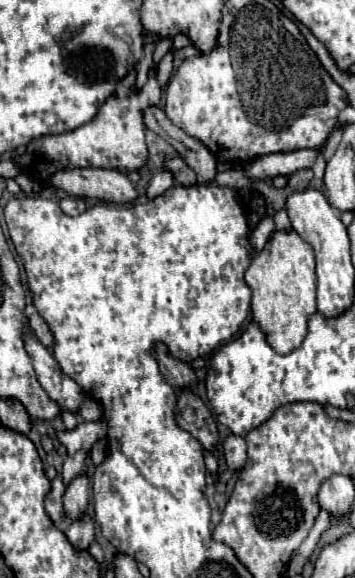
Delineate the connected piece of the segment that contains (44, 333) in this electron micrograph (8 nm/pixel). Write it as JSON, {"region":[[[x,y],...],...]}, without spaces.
{"region":[[[28,303],[26,313],[28,313],[28,317],[30,317],[30,327],[34,329],[34,333],[36,333],[38,341],[40,341],[44,347],[52,347],[52,345],[54,345],[54,335],[52,335],[52,331],[48,329],[46,321],[38,315],[38,311],[34,309],[34,305],[32,305],[32,303]]]}

